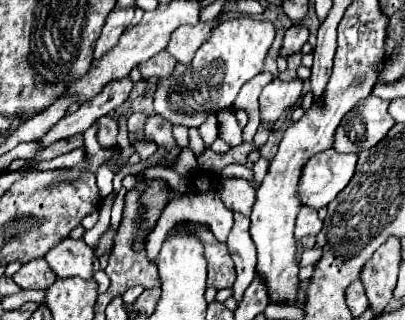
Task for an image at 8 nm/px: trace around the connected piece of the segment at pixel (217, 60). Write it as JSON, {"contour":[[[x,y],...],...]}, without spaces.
{"contour":[[[226,19],[214,29],[214,35],[196,51],[190,65],[176,65],[170,79],[158,81],[154,91],[154,111],[172,125],[200,127],[210,113],[230,109],[240,87],[264,71],[264,59],[274,41],[270,21]]]}

